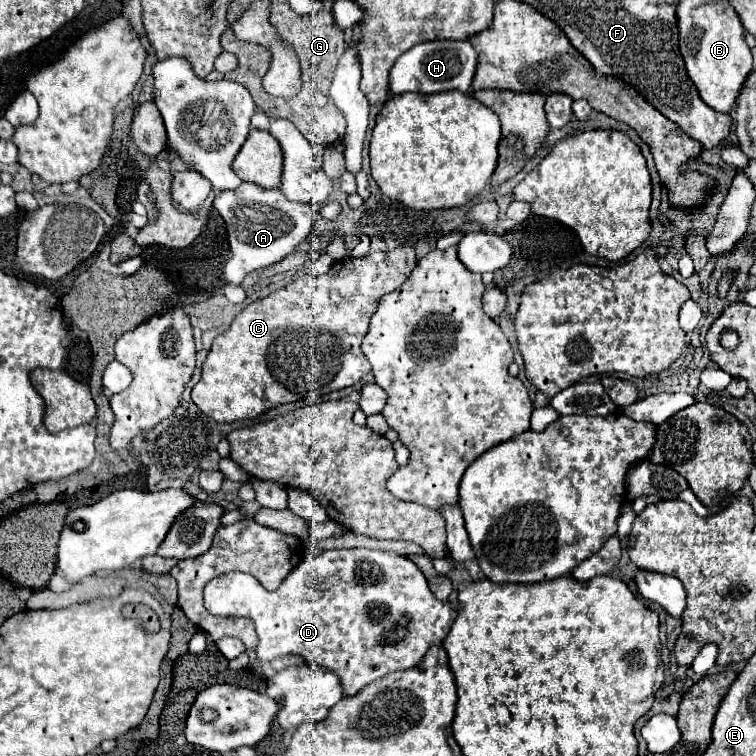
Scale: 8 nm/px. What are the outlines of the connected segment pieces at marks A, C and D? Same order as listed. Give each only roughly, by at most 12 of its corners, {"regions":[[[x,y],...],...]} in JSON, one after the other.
{"regions":[[[243,183],[217,193],[233,255],[225,283],[309,239],[311,205]],[[413,247],[335,261],[215,337],[195,405],[231,423],[355,385]],[[307,557],[277,591],[247,573],[205,609],[255,623],[345,695],[415,667],[457,613],[409,557]]]}

